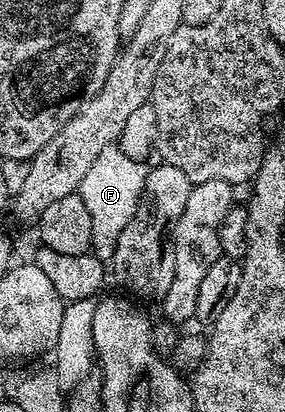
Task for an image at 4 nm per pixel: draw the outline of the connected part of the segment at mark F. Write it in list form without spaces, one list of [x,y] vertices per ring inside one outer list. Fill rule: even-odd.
[[[118,143],[110,144],[101,154],[97,154],[97,162],[89,166],[85,178],[81,178],[77,195],[81,202],[85,202],[85,210],[89,210],[89,222],[91,223],[90,251],[101,261],[110,261],[115,253],[117,238],[125,226],[133,218],[133,214],[139,205],[139,199],[143,196],[145,178],[148,174],[146,167],[142,168],[138,159],[126,156]]]

